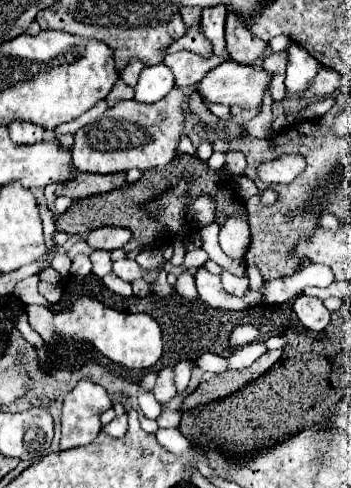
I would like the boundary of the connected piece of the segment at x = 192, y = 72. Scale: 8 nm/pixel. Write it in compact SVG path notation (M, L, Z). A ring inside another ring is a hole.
M178 51L178 53L166 55L164 59L164 63L172 69L176 77L176 85L180 87L196 85L204 77L204 73L208 73L210 69L218 67L224 61L226 61L224 57L218 57L214 53L210 57L202 57L192 51Z

